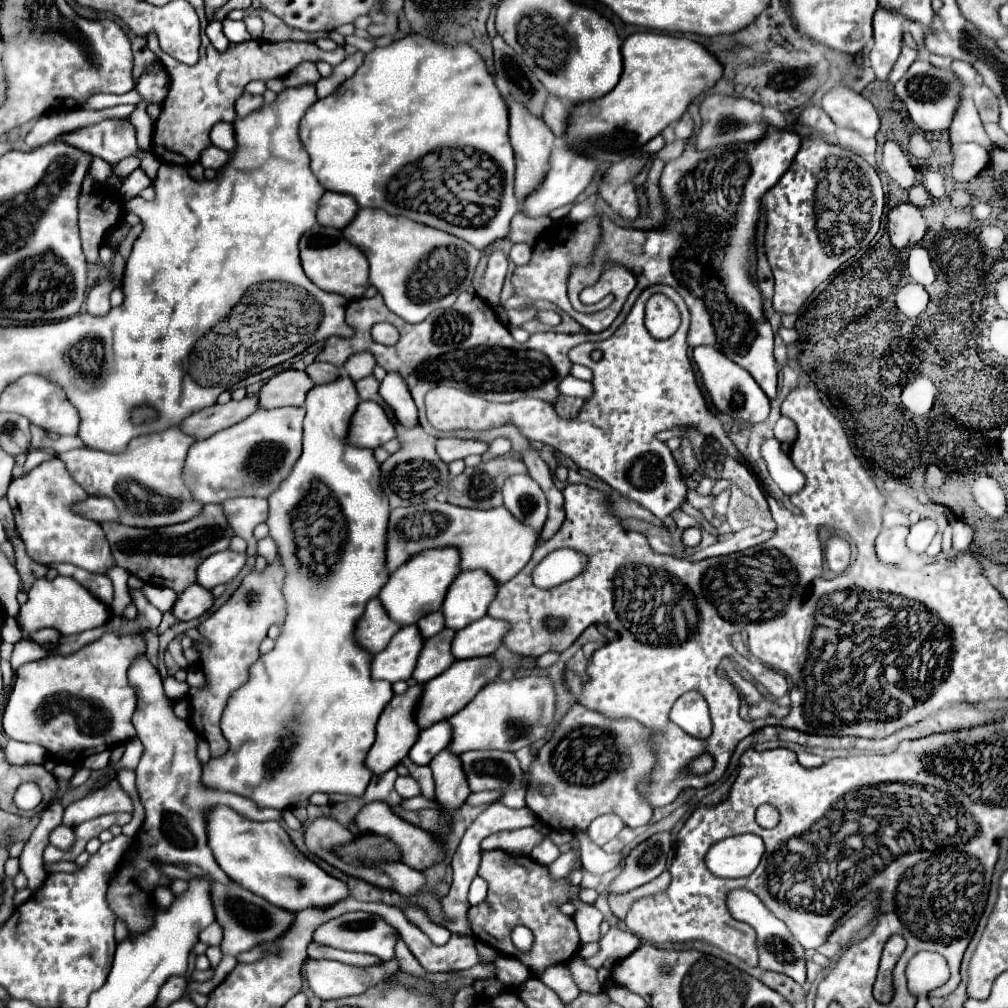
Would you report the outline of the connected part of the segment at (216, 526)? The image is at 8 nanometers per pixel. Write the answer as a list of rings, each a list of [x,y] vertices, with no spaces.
[[[205,505],[197,517],[157,529],[129,527],[121,523],[103,523],[101,527],[107,537],[125,537],[125,541],[121,539],[121,547],[113,545],[113,557],[119,567],[127,569],[131,575],[143,579],[145,583],[171,587],[175,593],[181,593],[187,585],[195,583],[197,565],[209,555],[225,551],[233,537],[233,531],[227,525],[221,505]]]

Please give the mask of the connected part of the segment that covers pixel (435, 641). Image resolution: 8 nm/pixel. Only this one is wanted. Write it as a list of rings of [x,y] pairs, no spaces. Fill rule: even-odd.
[[[443,629],[441,633],[437,633],[437,637],[431,637],[429,641],[425,641],[415,671],[411,675],[411,679],[419,685],[427,683],[429,679],[441,675],[445,669],[449,669],[449,665],[455,661],[451,655],[451,639],[453,639],[455,631],[451,629]]]

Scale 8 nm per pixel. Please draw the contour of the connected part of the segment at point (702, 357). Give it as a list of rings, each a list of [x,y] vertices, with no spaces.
[[[709,345],[695,347],[693,349],[693,361],[701,373],[703,387],[707,389],[707,395],[711,397],[711,403],[715,405],[715,409],[719,413],[725,413],[733,419],[749,421],[751,425],[763,423],[769,417],[767,395],[761,391],[761,387],[755,383],[755,379],[745,369],[741,369],[737,363],[733,363],[731,359],[727,359],[723,353],[719,353],[717,349],[713,349]]]

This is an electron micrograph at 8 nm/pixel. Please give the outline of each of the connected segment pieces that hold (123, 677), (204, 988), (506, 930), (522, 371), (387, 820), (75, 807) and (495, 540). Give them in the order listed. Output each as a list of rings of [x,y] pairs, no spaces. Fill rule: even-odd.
[[[105,633],[101,639],[85,645],[71,655],[49,655],[39,661],[23,663],[15,673],[15,683],[3,711],[5,733],[15,741],[41,745],[57,763],[73,765],[81,765],[83,759],[91,753],[101,753],[129,741],[131,737],[135,737],[131,715],[135,711],[137,697],[135,689],[127,683],[127,669],[131,661],[141,653],[145,653],[145,643],[141,635]],[[65,697],[79,697],[79,701],[77,705],[73,705],[73,709],[65,709]]]
[[[211,881],[211,899],[213,899],[213,907],[215,907],[215,917],[217,921],[223,925],[223,943],[221,943],[221,951],[223,954],[219,965],[214,969],[214,975],[205,982],[190,981],[187,984],[185,993],[198,992],[203,995],[209,995],[217,985],[230,973],[235,967],[235,957],[243,951],[253,949],[259,943],[269,943],[275,941],[283,931],[287,931],[287,927],[293,921],[293,915],[267,903],[263,897],[253,895],[251,891],[243,889],[239,883],[231,881],[231,885],[221,885]]]
[[[483,851],[483,859],[479,865],[479,877],[489,883],[487,899],[469,909],[469,925],[473,935],[499,949],[509,957],[521,959],[533,975],[539,975],[545,967],[569,961],[579,947],[579,935],[573,917],[567,917],[559,911],[561,903],[569,901],[569,893],[579,893],[581,887],[569,887],[565,879],[553,881],[545,865],[529,857],[513,857],[503,851]],[[517,925],[525,925],[533,931],[535,941],[529,953],[519,953],[511,943],[511,931]]]
[[[461,293],[451,309],[433,311],[423,323],[417,325],[411,325],[391,313],[383,303],[381,295],[375,295],[371,299],[355,299],[349,303],[347,309],[349,311],[345,321],[353,329],[353,337],[329,337],[327,345],[317,355],[317,361],[343,367],[343,363],[349,355],[353,355],[353,351],[371,351],[377,359],[377,365],[381,365],[389,373],[399,373],[405,379],[411,397],[419,409],[421,427],[433,437],[439,437],[439,433],[427,423],[423,407],[423,397],[429,389],[437,385],[455,385],[497,403],[511,403],[523,397],[535,397],[555,403],[559,397],[557,385],[561,379],[565,379],[565,375],[571,373],[573,367],[567,353],[585,341],[609,339],[615,329],[625,321],[623,311],[623,315],[615,319],[615,325],[601,333],[567,335],[552,331],[540,332],[531,335],[529,341],[519,345],[515,339],[511,339],[507,327],[499,323],[495,311],[475,293]],[[381,321],[387,321],[397,327],[401,337],[395,345],[381,345],[371,339],[371,327]]]
[[[371,801],[367,803],[357,819],[355,819],[357,827],[359,827],[359,833],[365,835],[365,833],[375,833],[375,835],[383,835],[383,837],[389,837],[401,851],[401,861],[413,869],[425,869],[425,867],[431,867],[433,863],[439,863],[445,855],[445,847],[441,847],[437,841],[433,841],[433,837],[429,833],[425,833],[423,829],[399,819],[385,801]]]
[[[111,779],[105,787],[89,793],[81,801],[71,803],[65,809],[63,825],[75,827],[87,819],[99,817],[103,813],[115,813],[115,811],[127,811],[133,813],[133,803],[129,799],[129,793],[123,791],[117,779]]]
[[[437,499],[421,505],[393,509],[387,527],[387,571],[393,573],[409,557],[425,549],[455,547],[459,551],[461,571],[485,569],[497,585],[513,579],[531,559],[537,545],[537,531],[517,521],[505,507],[479,511],[439,503]]]

